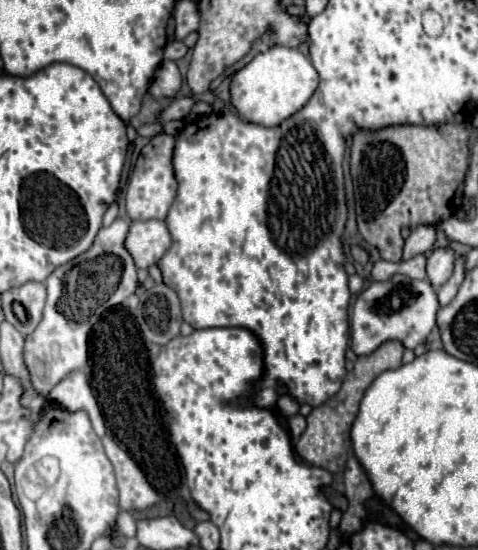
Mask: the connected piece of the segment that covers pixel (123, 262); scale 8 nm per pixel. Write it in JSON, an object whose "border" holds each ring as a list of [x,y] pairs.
{"border":[[[116,218],[108,228],[100,228],[90,250],[70,260],[68,264],[58,266],[58,270],[54,270],[54,274],[50,274],[46,280],[48,300],[44,318],[34,334],[26,336],[24,344],[26,366],[34,378],[34,388],[42,396],[48,396],[52,386],[56,386],[66,374],[86,366],[90,328],[108,308],[122,304],[128,296],[134,294],[138,286],[136,264],[124,246],[128,230],[130,220]]]}

